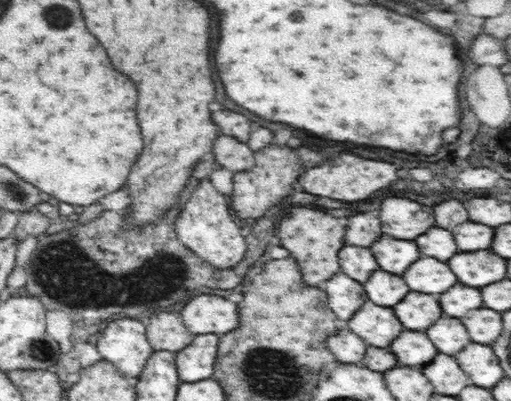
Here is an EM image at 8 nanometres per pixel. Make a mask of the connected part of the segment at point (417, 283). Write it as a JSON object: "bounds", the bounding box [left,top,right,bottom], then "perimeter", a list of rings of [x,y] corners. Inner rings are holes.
{"bounds":[401,256,458,296],"perimeter":[[[430,256],[418,258],[414,264],[410,264],[404,270],[401,277],[412,291],[435,296],[448,291],[458,282],[448,264]]]}

